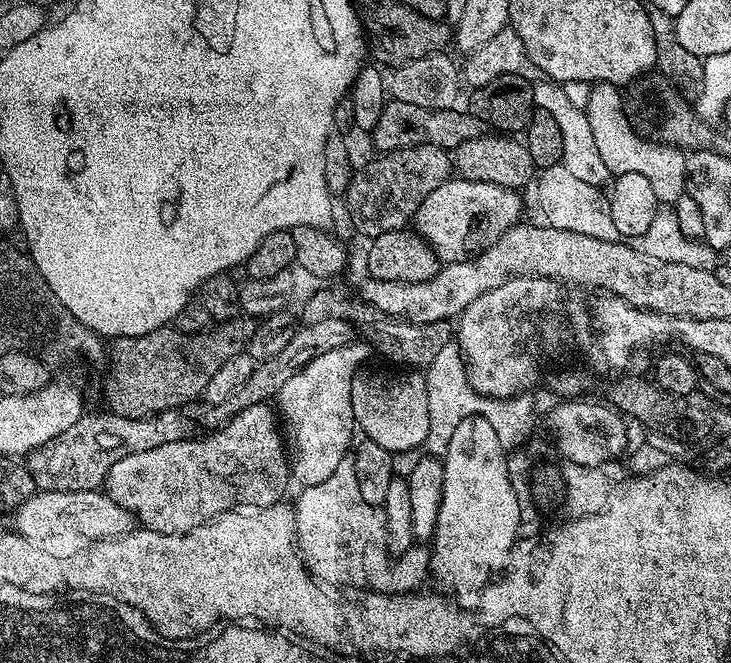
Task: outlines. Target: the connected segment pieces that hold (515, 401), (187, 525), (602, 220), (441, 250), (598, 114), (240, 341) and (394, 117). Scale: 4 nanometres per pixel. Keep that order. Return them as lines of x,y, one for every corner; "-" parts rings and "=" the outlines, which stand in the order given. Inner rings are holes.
455,340
443,344
426,366
424,377
427,386
427,410
430,415
428,444
436,448
434,450
443,450
454,436
454,430
458,428
462,418
474,415
486,418
497,432
499,440
511,447
521,447
531,434
534,426
534,394
525,390
509,400
494,400
474,392
468,383
460,344
=
267,403
255,404
232,417
219,430
206,434
202,440
189,438
158,446
154,450
142,450
142,454
126,454
114,466
110,466
106,481
106,494
118,506
122,506
149,532
161,532
167,536
182,536
185,532
202,526
207,520
215,520
232,508
257,504
265,508
285,499
284,491
290,485
288,455
285,437
282,435
278,416
=
563,164
543,169
535,177
536,204
544,215
543,223
550,228
570,230
574,234
586,234
586,238
599,240
617,239
614,222
608,213
608,200
599,187
582,182
571,175
=
450,178
418,206
414,228
444,264
466,262
498,242
506,230
521,223
520,196
519,191
494,186
490,182
=
595,83
590,89
584,113
590,124
597,151
612,176
628,173
645,175
657,203
664,206
672,206
687,191
685,151
669,144
659,144
640,135
624,113
623,97
617,85
=
243,314
232,320
221,320
209,332
179,332
176,326
165,326
141,336
117,336
107,345
106,365
108,377
104,380
107,407
117,416
146,418
171,408
183,408
203,397
210,378
230,358
246,351
250,338
254,338
257,321
=
389,99
382,110
382,118
378,118
370,139
376,143
376,152
397,152
400,148
413,148
419,144
433,144
445,150
455,150
462,142
470,142
470,138
485,135
486,126
471,111
437,110
410,106
410,102

